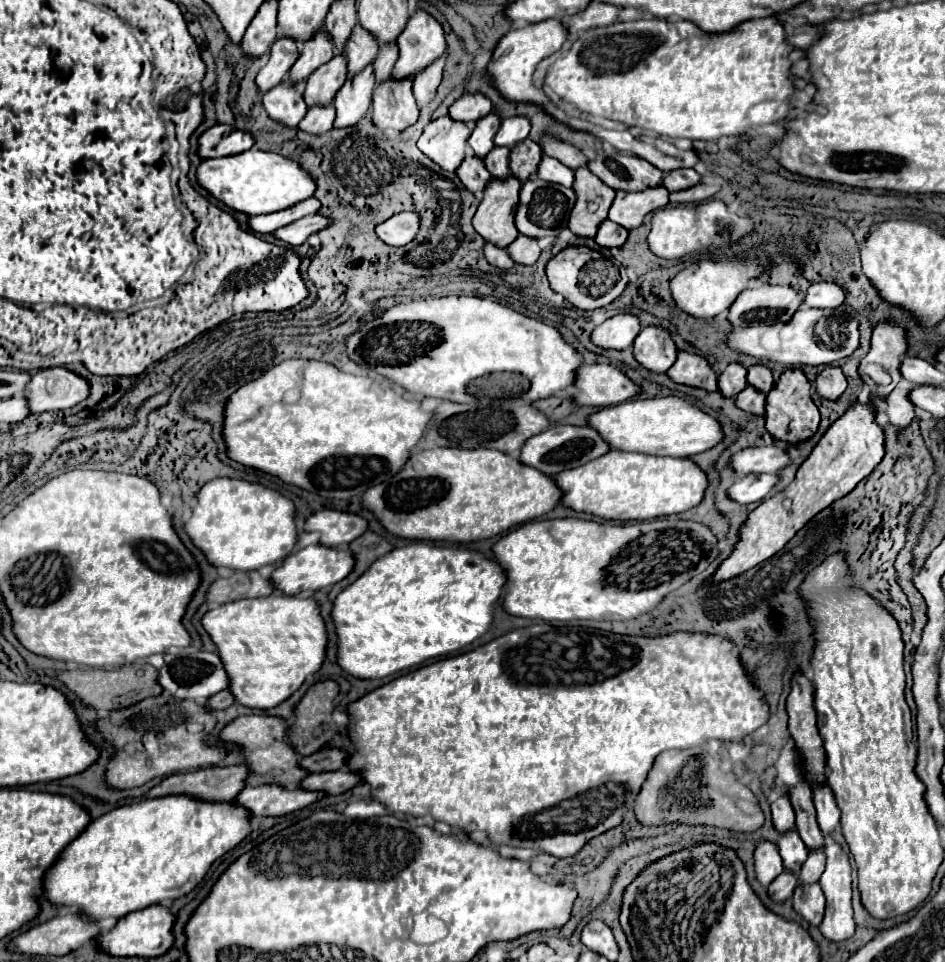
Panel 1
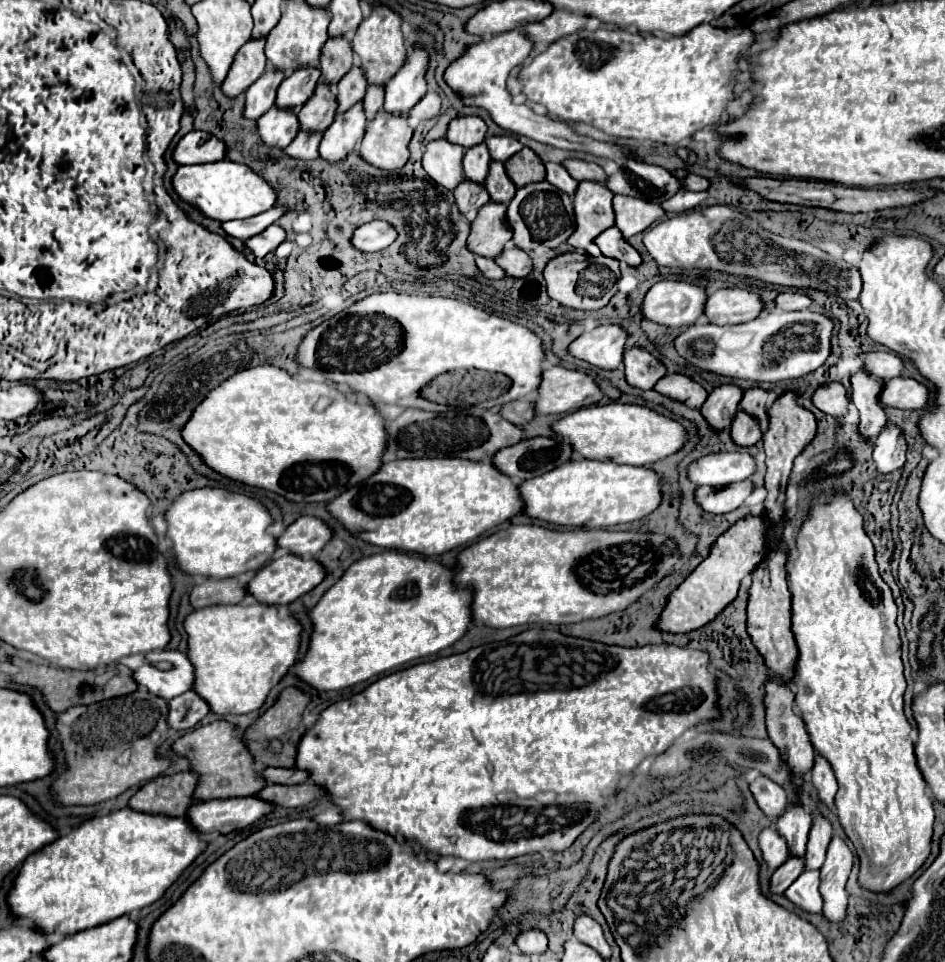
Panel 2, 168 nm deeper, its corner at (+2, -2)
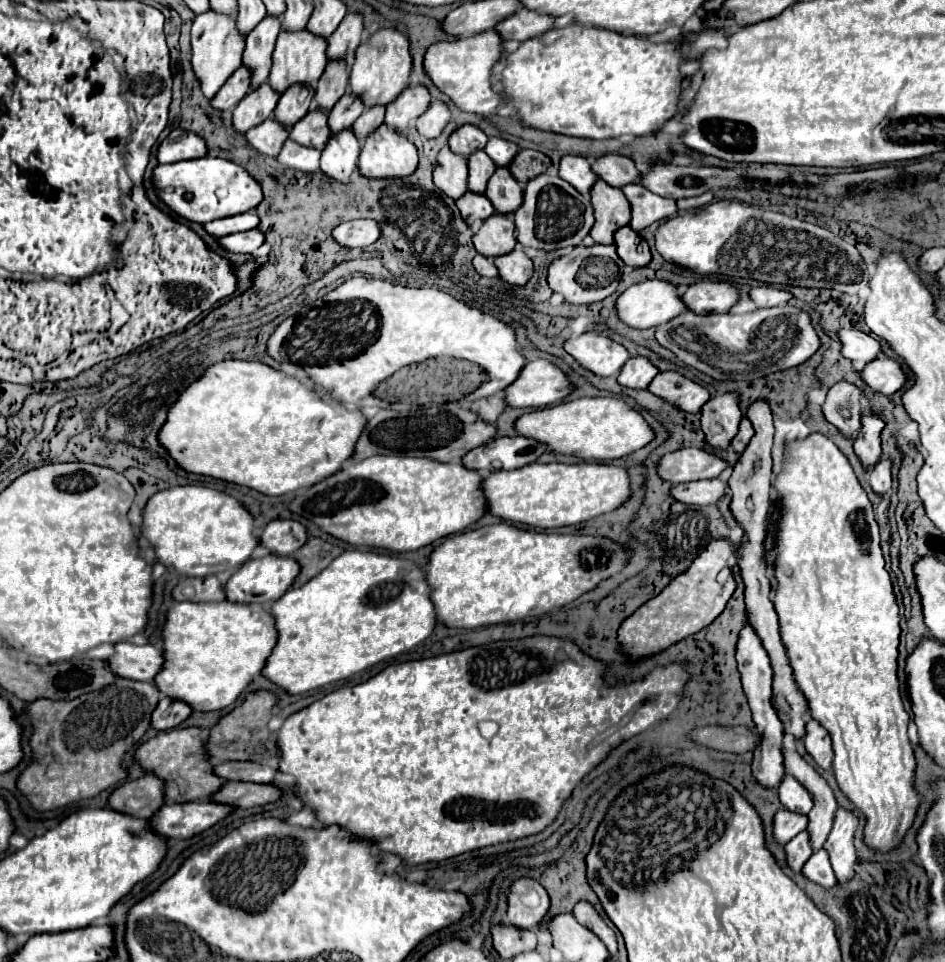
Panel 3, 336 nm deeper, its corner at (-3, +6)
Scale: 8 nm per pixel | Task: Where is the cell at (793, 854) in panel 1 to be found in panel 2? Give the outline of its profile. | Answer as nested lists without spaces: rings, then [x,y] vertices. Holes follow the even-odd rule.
[[[788,805],[786,813],[776,819],[776,831],[788,843],[788,857],[804,857],[812,817],[804,807]]]

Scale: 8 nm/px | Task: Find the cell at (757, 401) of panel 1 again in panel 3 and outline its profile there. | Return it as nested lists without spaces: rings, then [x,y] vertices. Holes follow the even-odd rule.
[[[743,417],[741,425],[739,425],[739,433],[731,441],[731,447],[735,449],[735,453],[743,453],[747,443],[751,441],[751,437],[753,437],[753,425],[751,425],[751,421],[747,417]]]

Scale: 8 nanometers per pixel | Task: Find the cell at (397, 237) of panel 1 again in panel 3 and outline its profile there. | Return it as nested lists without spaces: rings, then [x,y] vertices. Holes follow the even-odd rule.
[[[355,219],[355,221],[337,225],[331,235],[341,247],[367,247],[361,243],[375,243],[381,235],[381,229],[379,229],[377,221]]]

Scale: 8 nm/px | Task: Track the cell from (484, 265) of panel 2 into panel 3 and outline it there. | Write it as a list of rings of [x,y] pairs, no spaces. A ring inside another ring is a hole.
[[[475,255],[473,257],[473,267],[483,277],[497,277],[497,269],[495,269],[493,261],[487,259],[487,257],[483,257],[483,255]]]

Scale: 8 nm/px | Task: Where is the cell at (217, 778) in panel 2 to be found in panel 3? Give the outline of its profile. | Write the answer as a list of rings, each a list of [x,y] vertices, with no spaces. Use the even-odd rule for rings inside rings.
[[[189,727],[189,729],[171,729],[171,731],[165,731],[165,733],[159,733],[155,735],[153,739],[145,741],[137,751],[135,751],[135,761],[139,763],[141,769],[145,769],[145,773],[149,775],[155,775],[159,777],[165,787],[163,787],[163,801],[169,805],[169,803],[189,803],[189,801],[207,801],[225,781],[217,775],[213,775],[211,771],[211,765],[207,763],[205,759],[205,749],[203,749],[203,741],[199,739],[199,731],[195,727]]]

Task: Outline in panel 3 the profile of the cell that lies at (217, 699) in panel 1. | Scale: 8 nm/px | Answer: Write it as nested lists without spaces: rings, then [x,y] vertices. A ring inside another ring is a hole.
[[[161,697],[155,711],[151,713],[151,727],[155,727],[157,731],[167,731],[177,727],[181,721],[185,721],[189,717],[191,709],[187,703],[183,701],[175,701],[169,697]]]

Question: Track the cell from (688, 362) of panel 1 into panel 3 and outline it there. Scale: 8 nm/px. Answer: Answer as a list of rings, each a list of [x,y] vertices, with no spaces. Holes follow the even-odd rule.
[[[675,371],[657,373],[647,389],[653,395],[661,397],[663,401],[667,401],[675,407],[685,405],[687,409],[693,409],[693,407],[703,407],[709,401],[707,389],[703,389],[701,385],[693,383],[691,379],[687,379]]]

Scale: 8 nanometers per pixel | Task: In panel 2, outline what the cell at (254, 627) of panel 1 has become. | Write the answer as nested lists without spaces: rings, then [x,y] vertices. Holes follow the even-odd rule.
[[[260,601],[254,603],[238,603],[238,605],[212,605],[204,609],[196,609],[188,615],[188,627],[184,621],[184,629],[188,633],[188,657],[194,663],[194,691],[202,695],[210,711],[218,715],[240,715],[258,711],[268,693],[282,681],[282,677],[290,671],[290,667],[298,661],[298,651],[302,643],[302,625],[290,613],[282,617],[276,605],[264,605]]]

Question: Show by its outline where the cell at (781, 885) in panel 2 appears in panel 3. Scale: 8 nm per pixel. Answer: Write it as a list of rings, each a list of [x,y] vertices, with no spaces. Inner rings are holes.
[[[801,831],[799,835],[795,835],[787,845],[785,845],[785,851],[787,851],[787,863],[793,871],[801,871],[801,867],[805,865],[805,861],[811,857],[813,849],[811,849],[811,843],[809,843],[809,833],[807,831]]]

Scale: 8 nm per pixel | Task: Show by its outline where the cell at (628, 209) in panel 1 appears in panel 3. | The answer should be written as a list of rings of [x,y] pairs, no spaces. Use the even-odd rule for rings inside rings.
[[[641,183],[625,185],[623,193],[625,193],[627,201],[631,203],[631,211],[633,211],[633,219],[631,219],[629,225],[637,233],[641,229],[653,225],[655,221],[667,219],[667,217],[671,217],[671,215],[677,213],[675,199],[659,197],[659,195],[647,191]]]

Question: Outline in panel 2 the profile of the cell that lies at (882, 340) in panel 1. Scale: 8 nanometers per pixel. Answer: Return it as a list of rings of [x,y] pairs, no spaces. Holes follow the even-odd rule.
[[[862,367],[850,377],[852,383],[852,403],[860,411],[860,433],[866,439],[878,437],[878,433],[886,427],[886,413],[878,399],[882,391],[882,379],[870,379]]]

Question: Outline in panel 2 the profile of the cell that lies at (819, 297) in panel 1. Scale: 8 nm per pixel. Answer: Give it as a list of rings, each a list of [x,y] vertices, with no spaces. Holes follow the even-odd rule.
[[[790,291],[790,293],[780,293],[778,299],[776,299],[776,305],[786,309],[786,311],[802,311],[802,309],[808,309],[814,301],[800,293],[800,291]]]

